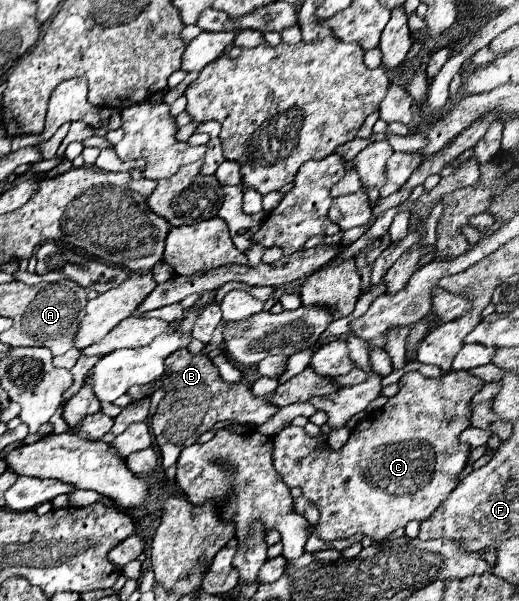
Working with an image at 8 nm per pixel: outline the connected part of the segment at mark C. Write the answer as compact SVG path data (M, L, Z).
M413 370L413 372L407 372L405 376L401 376L399 380L399 392L387 400L387 404L381 408L381 410L375 410L375 412L369 412L361 424L355 426L355 430L351 432L351 438L347 440L347 444L341 448L341 450L331 450L331 448L325 448L325 452L317 452L317 448L313 448L313 438L305 432L305 428L301 426L287 426L283 428L275 438L273 438L273 464L275 464L275 470L281 474L283 482L293 488L293 486L299 486L303 490L303 496L307 496L317 508L319 508L319 522L315 526L317 534L321 540L325 542L333 542L333 540L343 540L343 538L349 538L349 536L355 536L355 534L363 534L363 536L369 536L373 538L375 542L381 542L385 540L395 528L403 528L407 526L411 520L429 520L433 516L433 512L447 500L447 496L457 488L459 484L459 474L461 470L467 466L467 458L469 458L469 452L471 448L467 444L461 444L459 442L459 434L467 428L467 414L469 414L469 402L471 398L485 386L485 382L465 370L461 372L447 372L445 376L441 376L439 380L437 378L427 378L423 376L421 372Z

